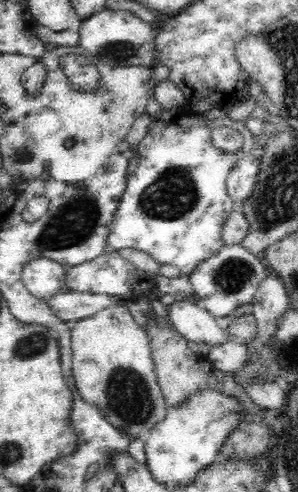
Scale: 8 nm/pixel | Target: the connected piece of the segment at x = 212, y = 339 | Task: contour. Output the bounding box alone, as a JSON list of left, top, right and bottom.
[166,302,231,345]

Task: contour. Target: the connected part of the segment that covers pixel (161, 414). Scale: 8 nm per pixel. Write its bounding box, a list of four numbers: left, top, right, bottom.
[71,304,167,441]

